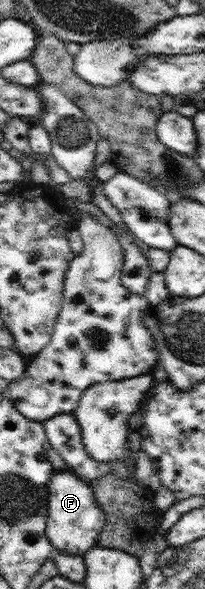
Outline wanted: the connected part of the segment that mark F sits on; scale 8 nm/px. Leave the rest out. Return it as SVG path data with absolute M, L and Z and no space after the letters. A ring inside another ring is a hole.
M54 469L47 483L47 496L46 536L54 549L84 556L90 547L96 547L98 535L106 523L106 518L91 486L83 482L73 471Z

